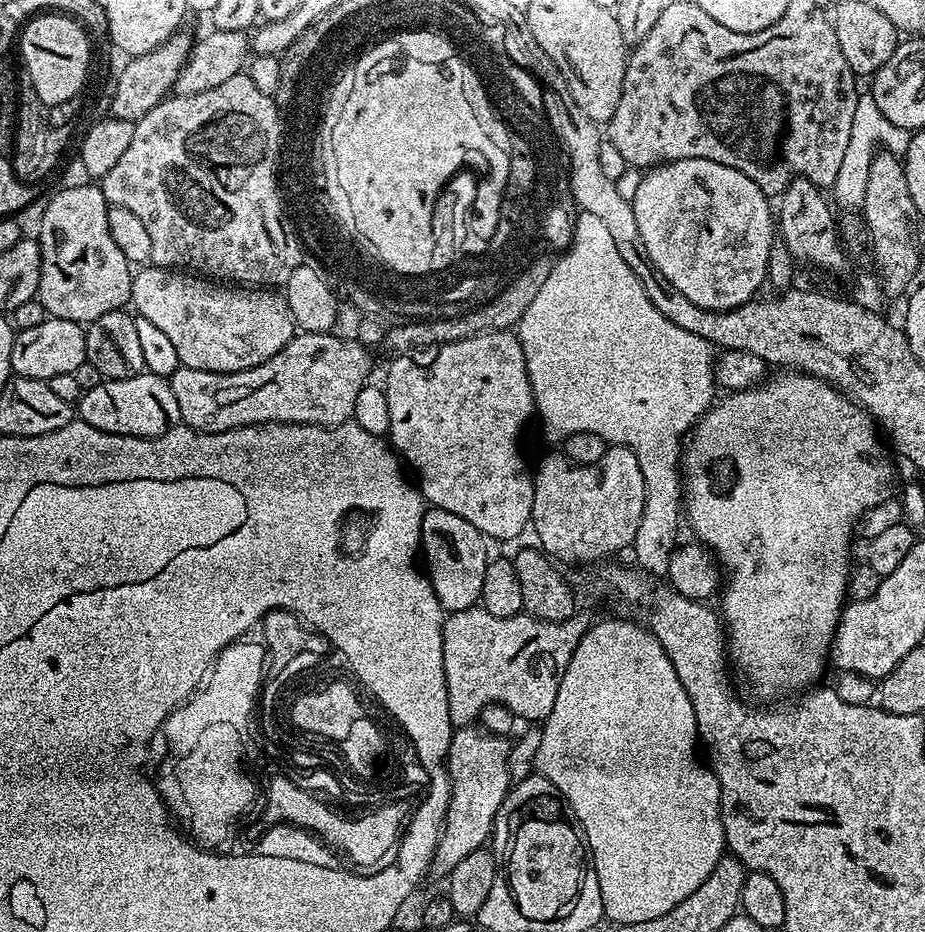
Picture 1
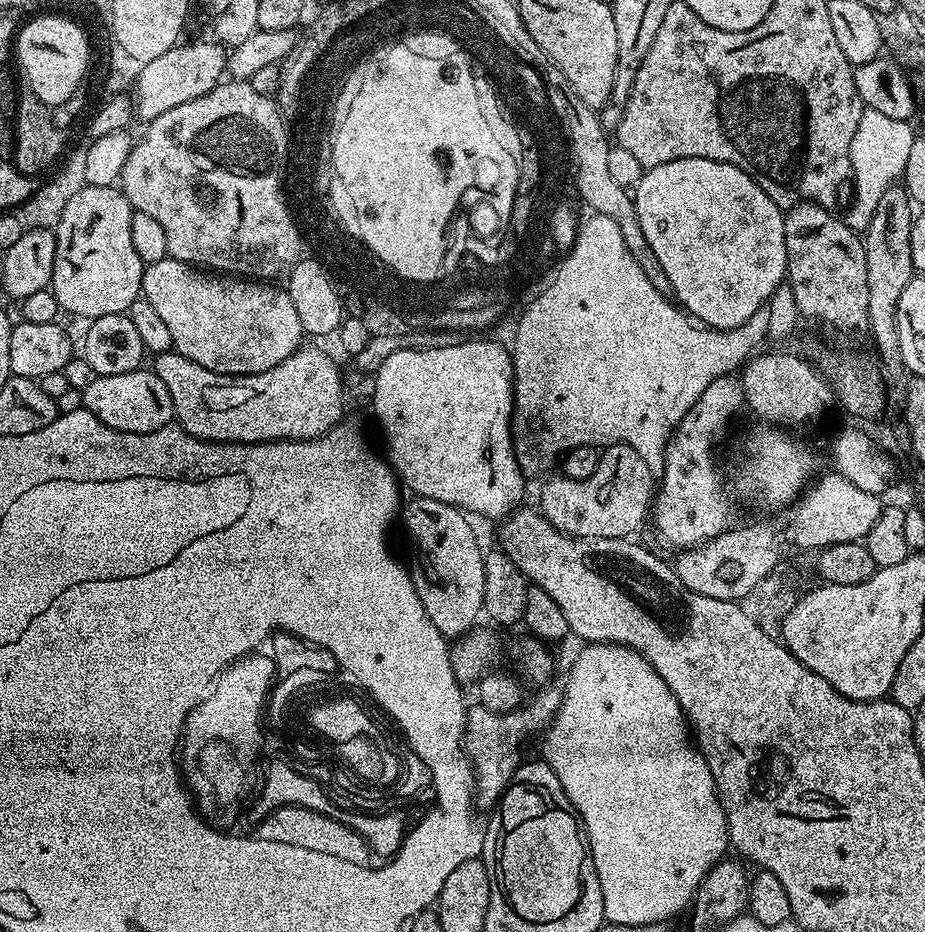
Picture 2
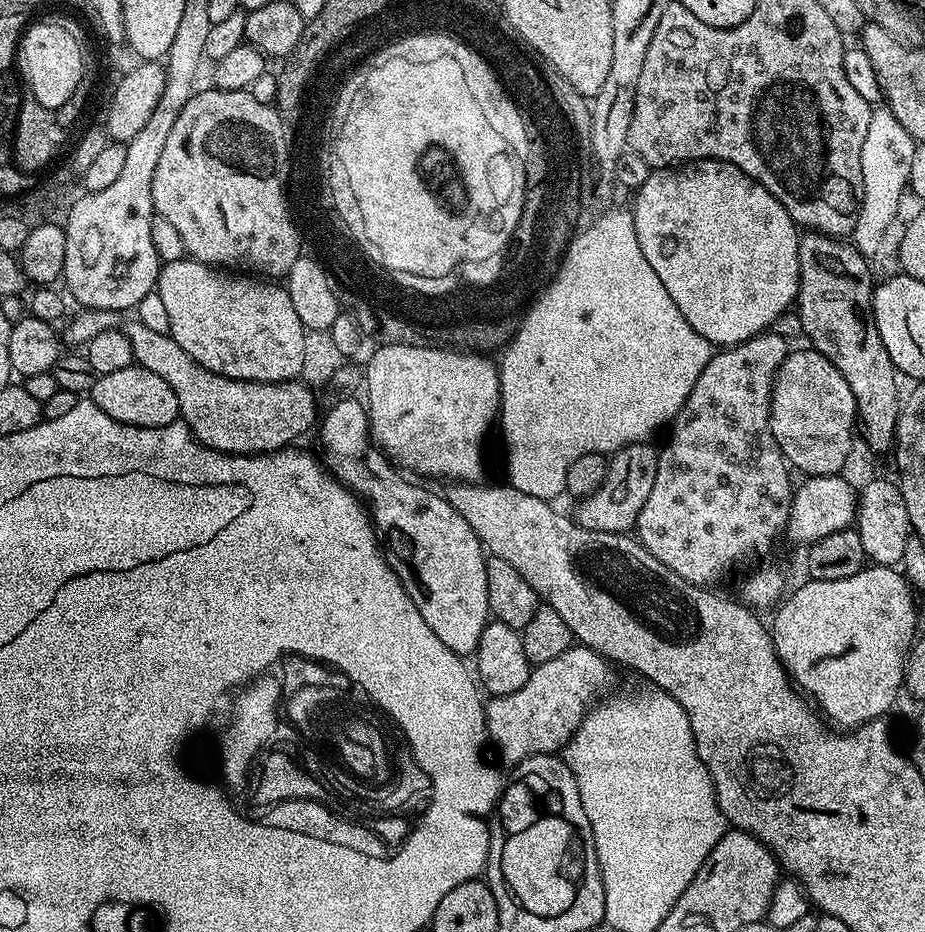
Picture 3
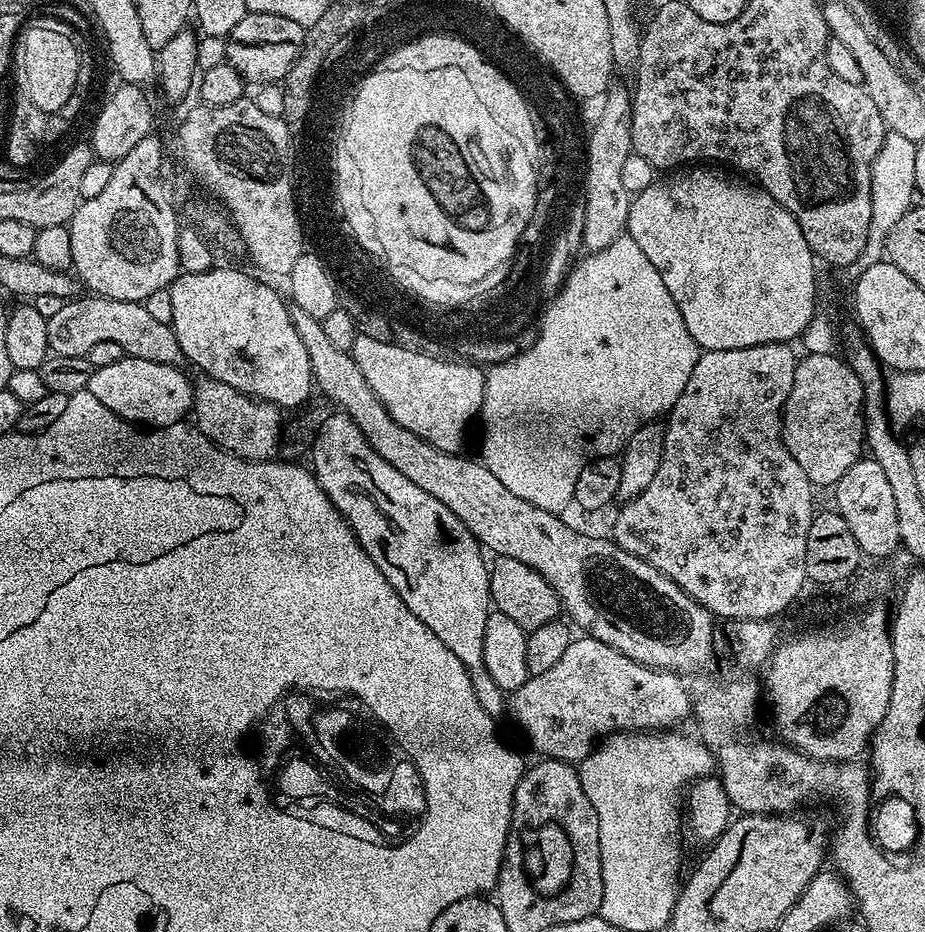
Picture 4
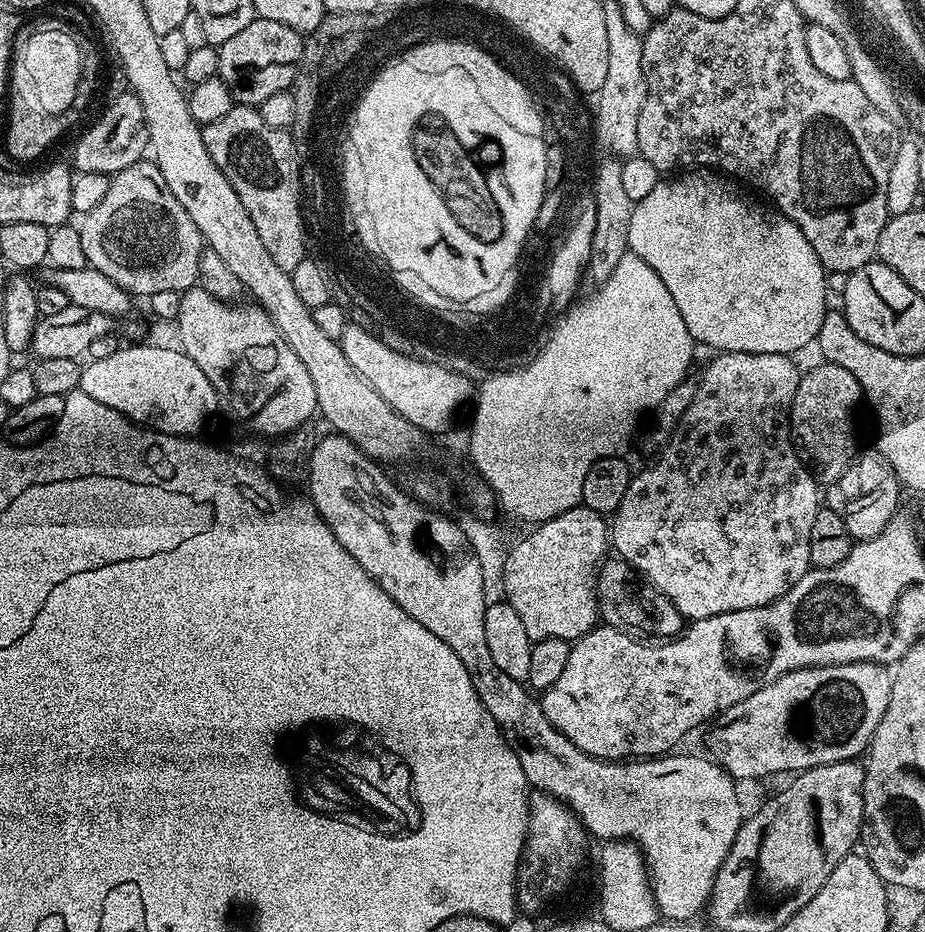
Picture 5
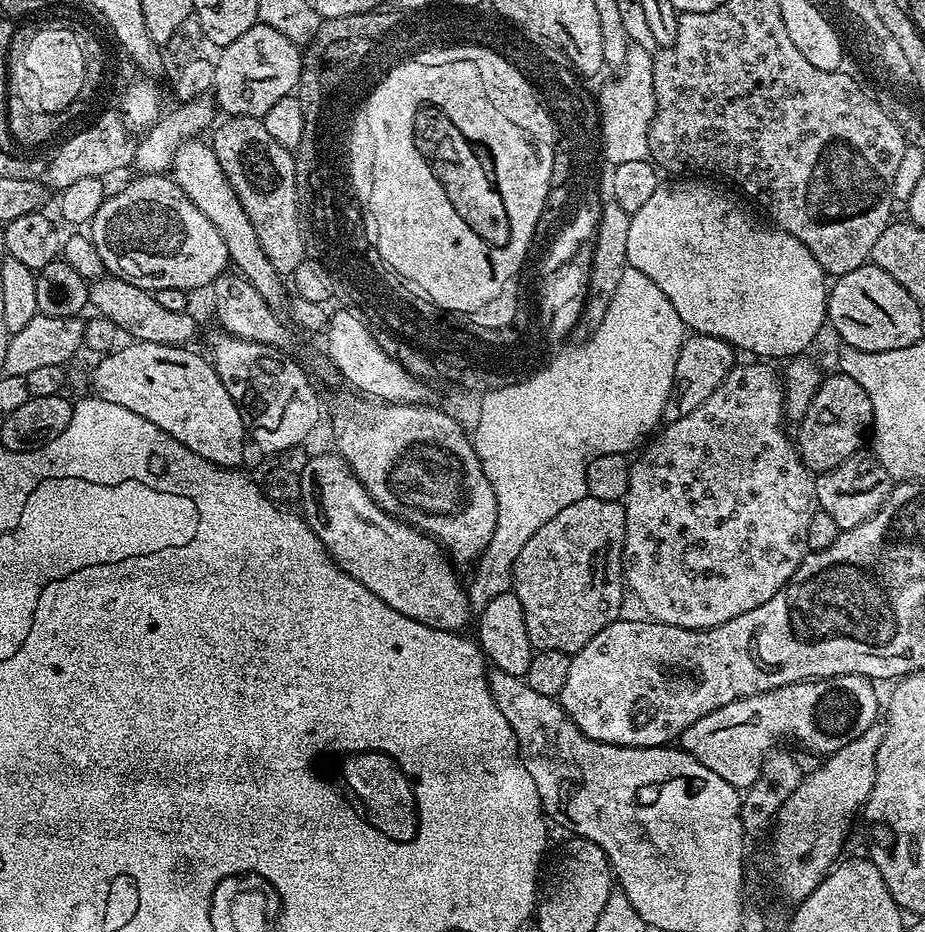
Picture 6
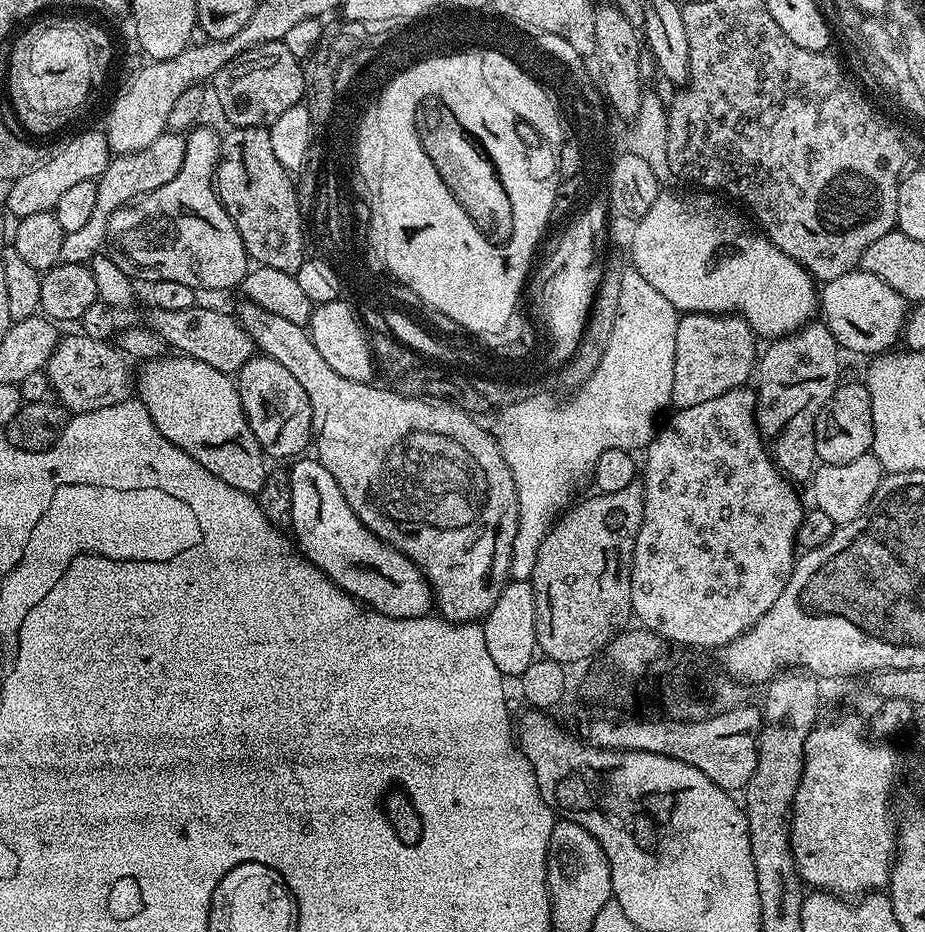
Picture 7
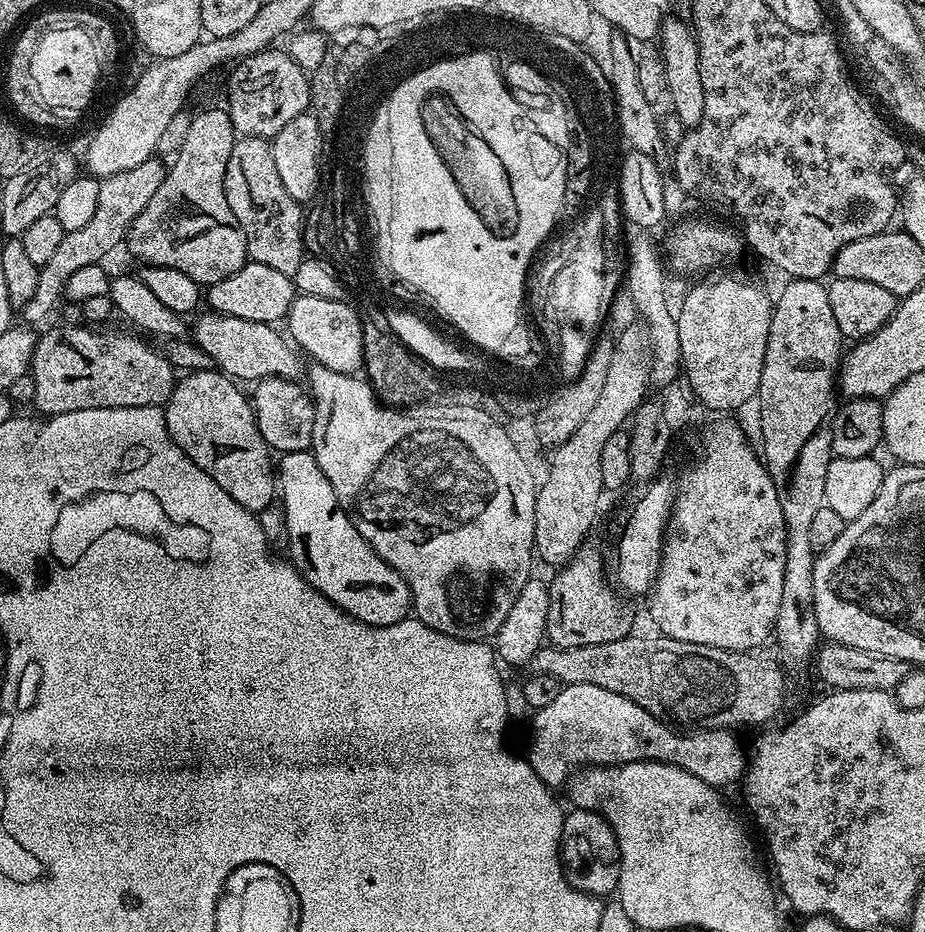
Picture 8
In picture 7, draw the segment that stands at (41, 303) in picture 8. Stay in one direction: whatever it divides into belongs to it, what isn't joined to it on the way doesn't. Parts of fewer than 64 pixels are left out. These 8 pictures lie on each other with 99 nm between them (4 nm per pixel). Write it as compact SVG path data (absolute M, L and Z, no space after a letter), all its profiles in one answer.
M165 130L161 136L154 138L146 150L125 152L111 157L106 170L96 183L97 201L94 202L94 212L89 221L81 229L65 233L62 242L61 263L89 263L99 255L107 243L108 224L113 212L124 204L131 204L138 196L158 190L158 186L166 186L173 178L178 178L178 170L182 170L182 162L190 154L190 148L179 132Z

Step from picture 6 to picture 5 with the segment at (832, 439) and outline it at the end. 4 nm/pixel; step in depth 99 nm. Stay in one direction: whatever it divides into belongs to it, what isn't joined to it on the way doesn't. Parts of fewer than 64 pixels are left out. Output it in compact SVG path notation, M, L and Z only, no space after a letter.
M820 362L817 368L805 371L794 394L790 427L792 439L811 473L820 482L836 480L848 469L856 449L856 407L862 404L858 378L842 366Z

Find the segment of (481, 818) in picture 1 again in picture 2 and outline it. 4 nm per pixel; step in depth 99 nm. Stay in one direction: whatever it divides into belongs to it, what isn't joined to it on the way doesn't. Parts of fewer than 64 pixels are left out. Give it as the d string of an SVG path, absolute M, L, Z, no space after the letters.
M544 688L532 701L516 708L513 712L495 712L486 710L476 702L464 714L464 747L468 760L472 764L472 773L476 776L474 800L481 809L497 807L500 795L507 790L512 775L522 763L520 747L532 735L543 733L556 716L560 708L561 689Z

